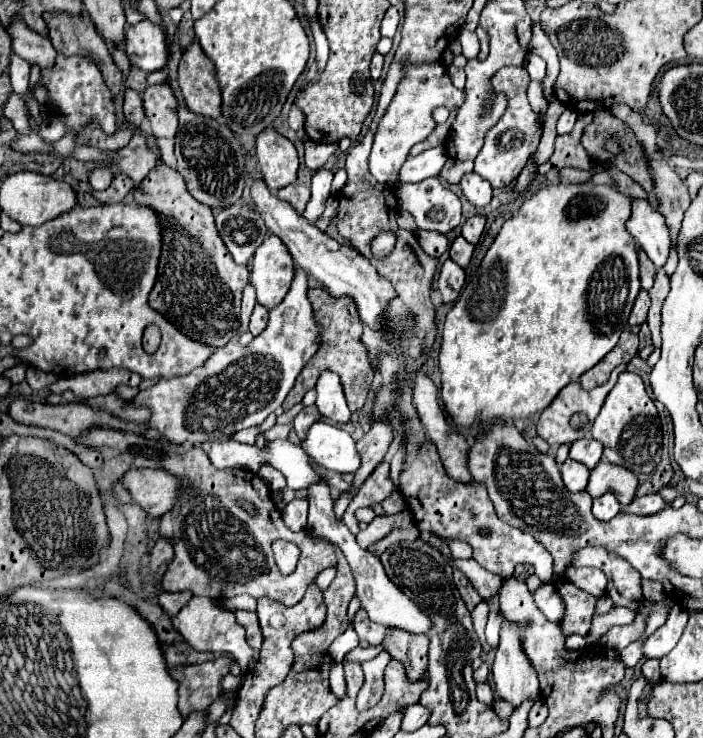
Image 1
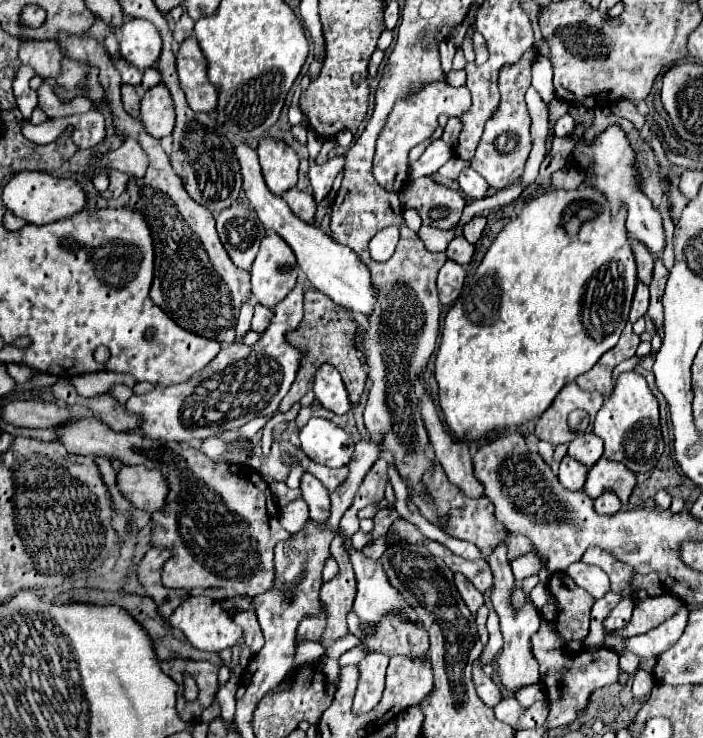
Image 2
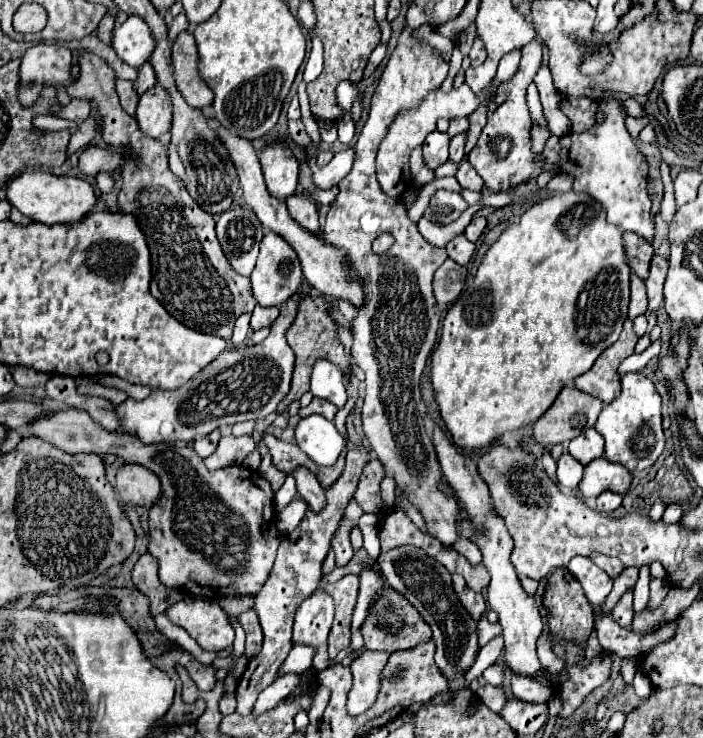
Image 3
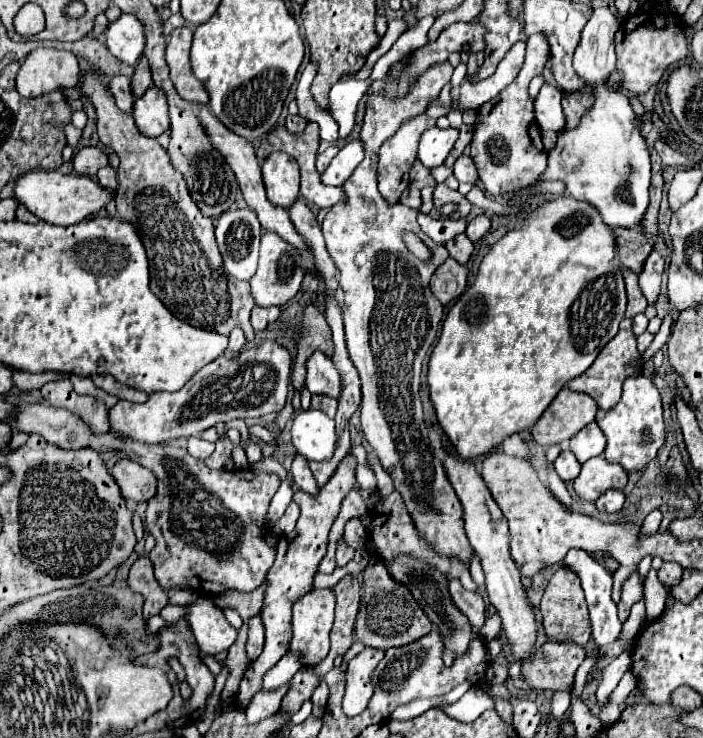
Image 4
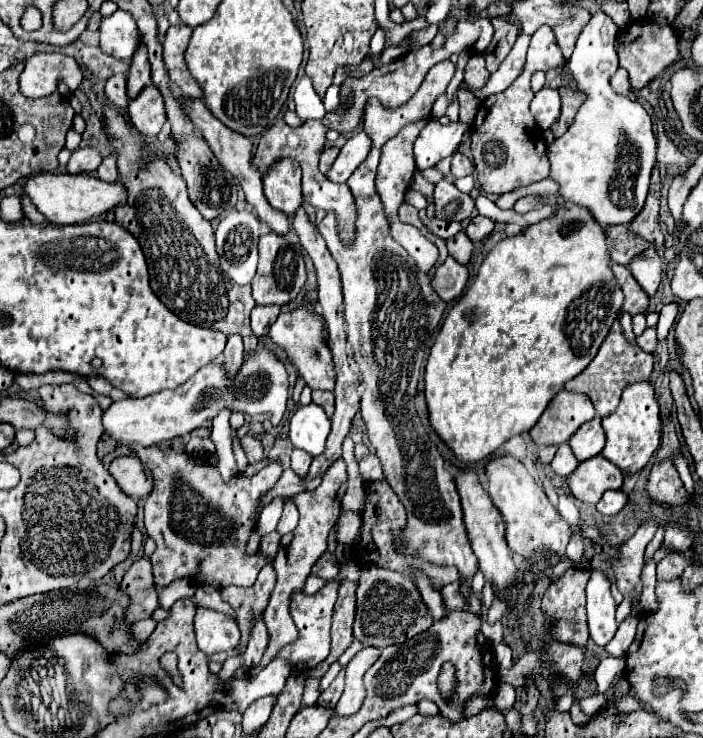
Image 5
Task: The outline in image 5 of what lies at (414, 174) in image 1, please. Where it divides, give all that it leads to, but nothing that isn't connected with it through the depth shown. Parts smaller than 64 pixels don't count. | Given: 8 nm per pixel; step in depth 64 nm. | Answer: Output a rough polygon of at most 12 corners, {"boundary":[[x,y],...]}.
{"boundary":[[428,120],[414,142],[420,170],[452,156],[470,124]]}

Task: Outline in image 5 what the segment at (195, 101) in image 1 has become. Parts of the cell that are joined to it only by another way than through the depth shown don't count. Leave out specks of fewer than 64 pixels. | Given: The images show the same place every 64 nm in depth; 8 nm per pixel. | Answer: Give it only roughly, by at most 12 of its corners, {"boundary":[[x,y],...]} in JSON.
{"boundary":[[174,24],[164,36],[164,64],[184,96],[202,92],[184,62],[192,28]]}

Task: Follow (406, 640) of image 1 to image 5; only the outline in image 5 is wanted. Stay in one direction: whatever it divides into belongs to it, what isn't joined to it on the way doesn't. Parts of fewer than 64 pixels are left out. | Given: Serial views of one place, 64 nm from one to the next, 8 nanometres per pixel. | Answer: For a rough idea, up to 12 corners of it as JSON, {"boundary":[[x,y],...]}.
{"boundary":[[362,568],[354,638],[402,644],[434,622],[412,578]]}

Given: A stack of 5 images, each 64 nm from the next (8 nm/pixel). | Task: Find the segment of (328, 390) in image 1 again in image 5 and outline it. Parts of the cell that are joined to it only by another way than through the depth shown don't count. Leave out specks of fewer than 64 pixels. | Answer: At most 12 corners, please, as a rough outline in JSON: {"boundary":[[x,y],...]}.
{"boundary":[[308,302],[282,312],[270,340],[312,390],[334,390],[326,320]]}

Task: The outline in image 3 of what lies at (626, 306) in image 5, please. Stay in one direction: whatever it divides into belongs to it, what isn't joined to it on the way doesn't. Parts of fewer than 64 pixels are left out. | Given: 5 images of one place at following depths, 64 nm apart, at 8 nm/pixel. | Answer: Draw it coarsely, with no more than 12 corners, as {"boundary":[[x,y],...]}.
{"boundary":[[630,276],[630,312],[634,320],[648,308],[644,282]]}

